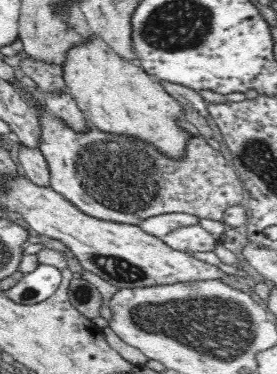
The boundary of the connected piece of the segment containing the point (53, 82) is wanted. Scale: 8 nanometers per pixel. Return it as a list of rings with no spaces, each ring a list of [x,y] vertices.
[[[30,56],[19,61],[20,68],[38,86],[40,92],[56,92],[56,90],[67,90],[66,83],[62,78],[62,65],[51,62],[41,62]]]

